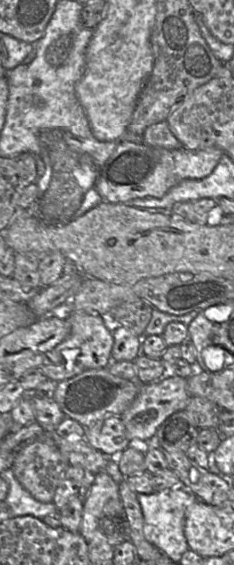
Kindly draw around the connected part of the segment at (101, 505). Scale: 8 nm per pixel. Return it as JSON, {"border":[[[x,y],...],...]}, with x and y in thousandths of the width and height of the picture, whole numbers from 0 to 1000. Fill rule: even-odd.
{"border":[[[449,834],[393,844],[393,860],[355,888],[338,945],[385,961],[457,959],[496,968],[543,952],[538,908],[504,857]]]}

